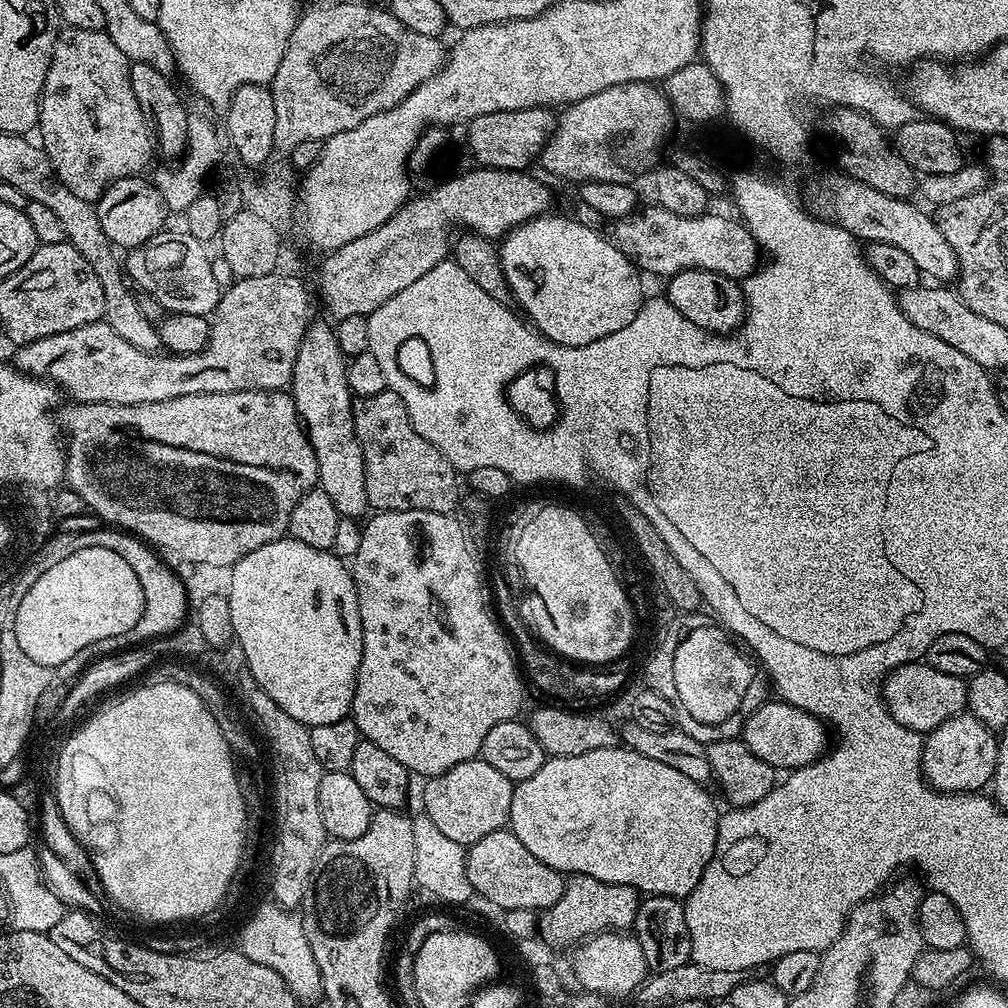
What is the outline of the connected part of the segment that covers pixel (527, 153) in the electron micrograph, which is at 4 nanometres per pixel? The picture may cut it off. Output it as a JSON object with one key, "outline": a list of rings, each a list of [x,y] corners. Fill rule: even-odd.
{"outline":[[[548,106],[482,114],[478,118],[469,120],[466,125],[468,148],[472,151],[477,165],[522,172],[531,169],[531,164],[535,165],[539,161],[540,151],[551,138],[557,119],[557,113]]]}

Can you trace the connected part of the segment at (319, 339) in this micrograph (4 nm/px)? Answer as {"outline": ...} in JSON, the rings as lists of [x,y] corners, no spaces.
{"outline":[[[309,323],[302,346],[298,346],[290,395],[318,462],[318,487],[327,494],[330,502],[334,502],[341,516],[360,518],[364,511],[369,511],[370,505],[366,490],[366,462],[352,417],[354,397],[348,385],[348,365],[338,346],[335,327],[331,323],[316,323]]]}

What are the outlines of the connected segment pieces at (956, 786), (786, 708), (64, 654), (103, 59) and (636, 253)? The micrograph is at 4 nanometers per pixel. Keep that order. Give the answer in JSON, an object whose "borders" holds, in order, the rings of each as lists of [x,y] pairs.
{"borders":[[[[965,710],[960,715],[942,722],[933,732],[927,733],[923,737],[924,749],[920,759],[920,770],[928,785],[938,792],[975,792],[987,789],[992,783],[992,775],[996,769],[996,746],[997,737],[993,729],[987,728],[978,718],[974,718],[972,713]]],[[[772,698],[755,708],[748,716],[742,739],[746,747],[758,754],[758,758],[762,758],[762,762],[766,762],[771,768],[791,770],[813,764],[825,755],[829,744],[824,731],[825,725],[809,712],[795,708],[793,704],[786,704],[779,698]]],[[[89,544],[87,548],[69,552],[62,562],[50,566],[50,570],[46,570],[46,574],[42,574],[38,582],[30,586],[16,615],[18,646],[22,646],[22,654],[34,658],[34,662],[59,669],[60,664],[67,660],[75,661],[86,646],[102,642],[102,638],[114,638],[114,634],[126,634],[126,630],[130,630],[134,622],[142,618],[143,609],[142,586],[138,586],[138,578],[134,570],[130,570],[126,558],[100,544]]],[[[65,27],[56,38],[56,45],[52,51],[50,66],[44,83],[44,93],[40,96],[40,118],[38,121],[40,137],[38,137],[38,140],[43,147],[44,153],[50,158],[56,177],[63,182],[66,190],[71,190],[74,194],[78,194],[78,198],[83,200],[99,201],[100,196],[114,182],[118,182],[127,176],[143,173],[145,171],[143,168],[147,166],[148,159],[154,156],[154,141],[151,131],[146,118],[142,114],[142,110],[138,106],[138,98],[134,98],[134,90],[130,86],[129,67],[129,60],[124,57],[122,50],[118,50],[118,46],[114,46],[114,42],[110,42],[110,38],[105,31],[95,32],[94,30],[78,30],[77,28]]],[[[641,207],[622,220],[615,221],[614,243],[641,273],[670,278],[682,270],[701,268],[729,276],[740,282],[751,276],[762,260],[762,249],[750,230],[739,219],[728,216],[679,216],[670,210]]]]}

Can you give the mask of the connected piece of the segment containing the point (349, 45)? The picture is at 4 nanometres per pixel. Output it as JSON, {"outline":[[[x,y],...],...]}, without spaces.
{"outline":[[[328,4],[325,8],[312,8],[299,17],[290,34],[278,72],[274,74],[270,85],[274,98],[274,149],[277,153],[289,154],[304,139],[326,141],[334,134],[342,134],[342,130],[354,130],[362,122],[366,122],[366,118],[398,106],[398,102],[406,99],[414,89],[422,86],[422,82],[429,80],[444,65],[446,48],[439,44],[441,41],[437,37],[414,34],[414,30],[406,30],[406,26],[402,26],[392,12],[380,8],[371,8],[368,4]]]}

